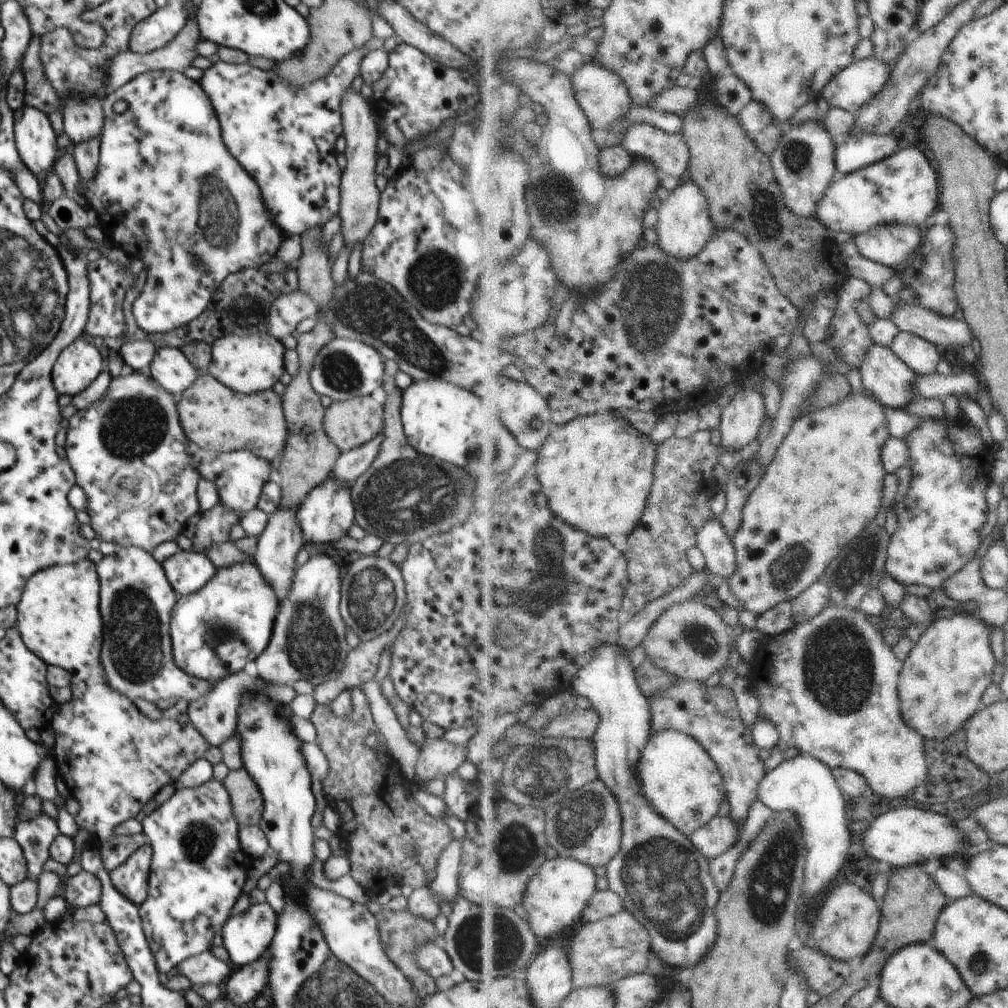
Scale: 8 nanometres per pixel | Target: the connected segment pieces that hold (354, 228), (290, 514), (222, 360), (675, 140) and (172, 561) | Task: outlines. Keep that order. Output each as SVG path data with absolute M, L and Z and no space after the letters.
M352 86L344 92L340 102L343 136L346 139L345 148L346 168L341 174L341 196L339 204L339 216L342 220L342 238L346 246L356 246L358 242L364 242L376 224L379 215L380 191L376 187L376 176L380 171L380 157L376 144L379 133L378 120L371 112L366 98L352 89Z
M278 508L274 510L269 515L266 528L258 537L256 548L251 554L256 568L260 570L264 580L270 582L270 586L272 586L272 590L275 590L279 601L288 598L288 590L290 590L290 584L292 584L292 578L295 576L294 572L298 566L295 561L296 554L300 552L300 548L303 547L305 542L302 530L300 530L300 524L298 524L298 516L296 516L298 509Z
M252 329L247 334L229 334L221 336L211 346L209 373L218 382L234 392L254 394L272 389L285 371L284 352L286 348L281 340L268 333L256 332Z
M640 123L628 130L623 144L635 157L647 157L655 161L664 175L684 176L691 165L691 146L683 134L670 134L650 123Z
M182 549L166 558L161 565L179 597L200 590L216 574L216 567L208 556L198 551Z

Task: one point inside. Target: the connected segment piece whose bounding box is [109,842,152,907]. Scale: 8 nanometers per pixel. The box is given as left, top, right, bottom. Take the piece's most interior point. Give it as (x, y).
(130, 879)

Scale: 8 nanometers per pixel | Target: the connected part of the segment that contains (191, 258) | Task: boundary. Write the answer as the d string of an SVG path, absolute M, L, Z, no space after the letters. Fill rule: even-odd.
M148 71L135 76L130 82L120 86L115 91L110 91L102 101L104 111L104 126L100 137L99 162L96 174L90 182L78 181L78 192L86 198L87 206L96 212L96 222L104 229L104 234L114 246L122 249L130 258L140 258L146 270L146 282L142 294L134 300L133 314L138 326L143 331L154 334L168 334L176 328L186 326L194 318L198 318L208 304L212 302L212 292L216 286L230 274L244 268L256 268L276 256L280 246L284 243L284 236L280 228L272 222L272 216L265 210L264 200L256 180L238 164L238 160L230 154L224 140L222 140L221 126L218 122L214 107L209 96L201 87L199 81L186 77L176 71ZM124 101L127 109L122 114L117 114L112 109L115 102Z

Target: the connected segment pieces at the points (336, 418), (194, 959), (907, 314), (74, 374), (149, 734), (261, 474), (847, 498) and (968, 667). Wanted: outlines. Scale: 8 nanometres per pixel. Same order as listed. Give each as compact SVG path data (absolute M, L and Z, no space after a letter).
M371 396L349 398L333 401L325 408L323 427L328 438L339 448L340 452L358 448L383 432L383 406Z
M211 950L186 958L176 966L178 974L188 978L192 986L223 985L230 975L230 966L216 958Z
M902 304L895 307L892 320L900 331L910 331L934 346L968 346L974 338L964 319L944 318L926 306Z
M81 335L58 356L51 375L59 395L74 396L84 392L102 372L104 362L99 349Z
M88 558L39 570L26 581L16 607L16 628L26 648L47 665L59 666L71 676L71 701L60 705L53 718L56 734L53 758L62 788L67 788L80 804L80 810L74 814L74 820L81 835L95 845L104 844L112 838L113 830L118 824L130 818L136 819L148 800L167 784L173 785L190 764L204 757L210 744L192 723L182 724L177 719L168 718L150 720L136 708L130 698L108 686L100 660L103 624L100 612L100 582L95 562Z
M193 444L190 450L190 464L198 470L202 478L215 482L222 504L240 511L241 516L257 507L262 488L266 482L270 481L270 473L274 466L277 467L248 450L218 452L196 447Z
M864 389L852 392L840 406L807 412L794 424L762 484L746 506L740 534L733 537L738 572L731 585L747 610L761 617L780 604L802 596L814 583L825 579L826 572L842 550L874 524L882 508L889 473L884 451L890 438L892 434L886 406Z
M977 612L956 613L933 621L915 643L914 650L906 662L906 672L902 672L902 696L906 696L906 722L916 728L924 740L946 740L954 736L960 728L967 724L969 718L980 708L981 696L992 683L992 674L996 659L990 648L990 634L993 628L980 620Z

